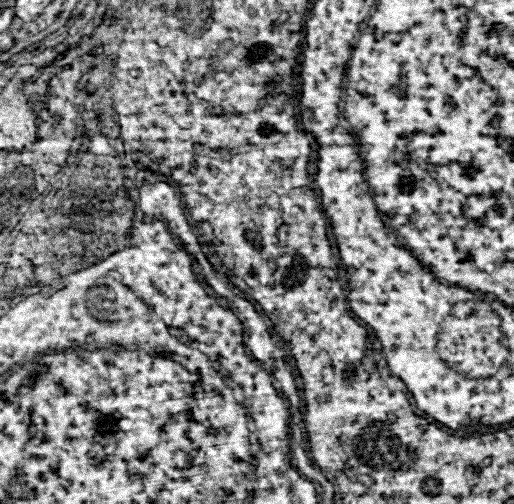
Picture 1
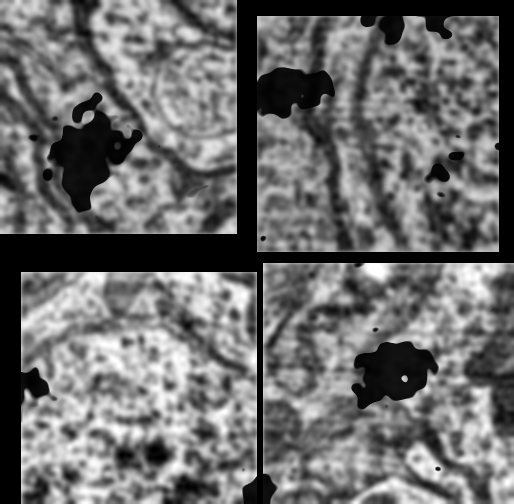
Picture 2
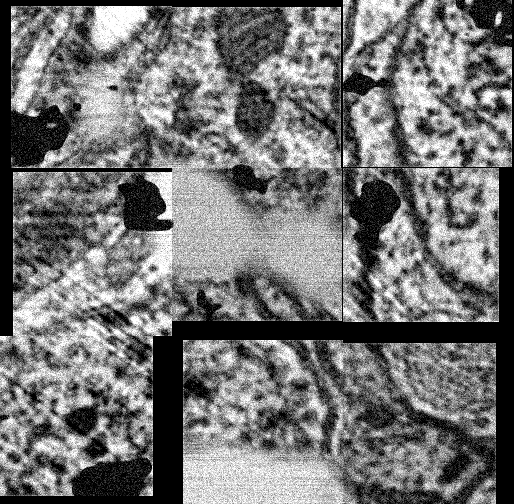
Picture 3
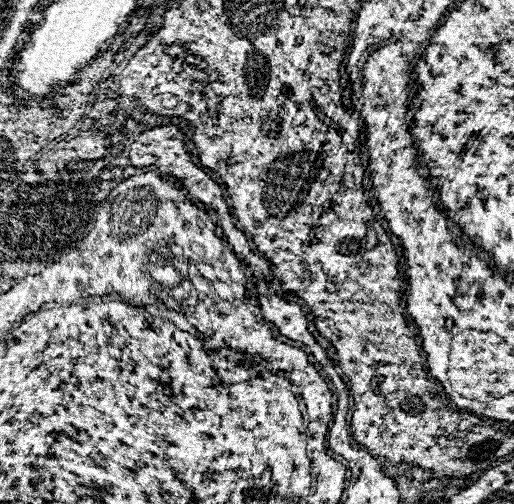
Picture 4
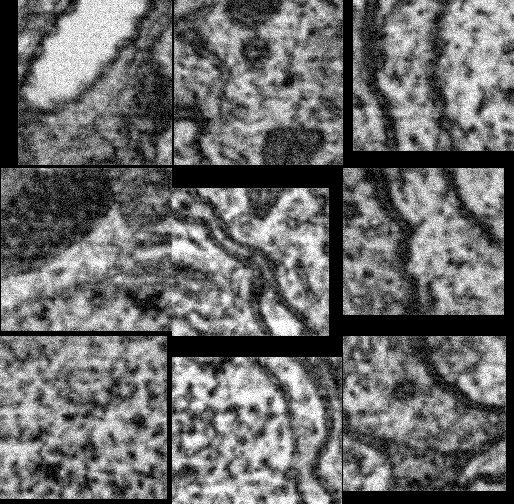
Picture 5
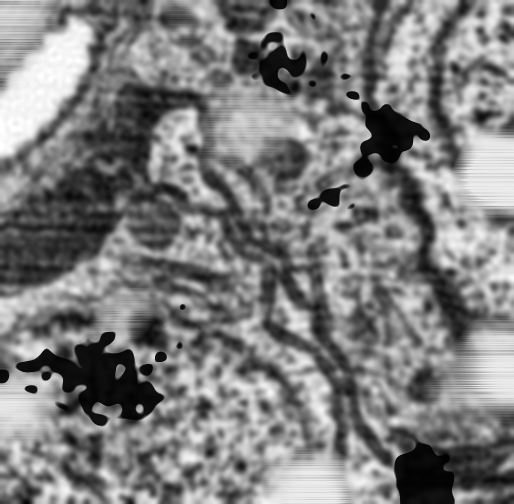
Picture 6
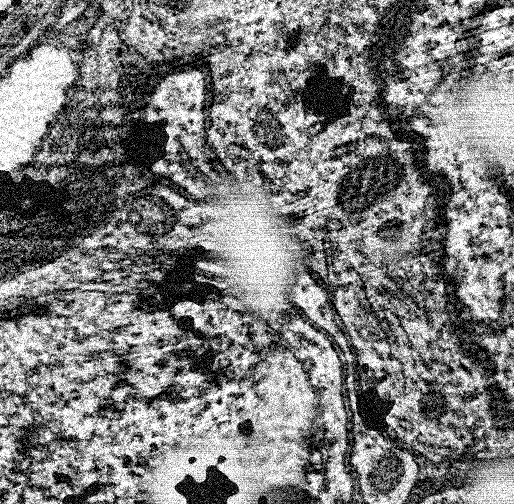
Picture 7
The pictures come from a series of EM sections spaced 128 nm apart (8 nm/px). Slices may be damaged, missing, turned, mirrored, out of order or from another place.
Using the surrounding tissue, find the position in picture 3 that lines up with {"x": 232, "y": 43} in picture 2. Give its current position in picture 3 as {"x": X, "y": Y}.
{"x": 468, "y": 308}

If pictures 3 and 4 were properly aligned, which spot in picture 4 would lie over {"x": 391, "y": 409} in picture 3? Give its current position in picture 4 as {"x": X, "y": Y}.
{"x": 416, "y": 402}

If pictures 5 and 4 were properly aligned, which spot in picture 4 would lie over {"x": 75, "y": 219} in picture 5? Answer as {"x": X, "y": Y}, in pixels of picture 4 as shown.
{"x": 78, "y": 217}

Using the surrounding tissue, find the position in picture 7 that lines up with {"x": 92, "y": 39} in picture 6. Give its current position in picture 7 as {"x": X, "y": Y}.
{"x": 95, "y": 28}

